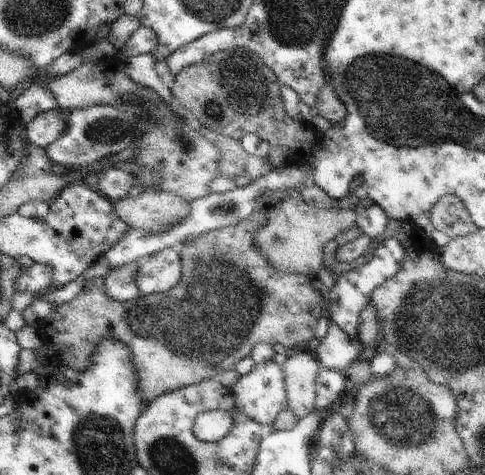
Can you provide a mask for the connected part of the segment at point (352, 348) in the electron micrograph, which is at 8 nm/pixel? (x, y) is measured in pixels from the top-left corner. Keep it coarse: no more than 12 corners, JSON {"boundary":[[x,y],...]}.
{"boundary":[[331,320],[311,349],[321,366],[346,371],[364,344]]}

